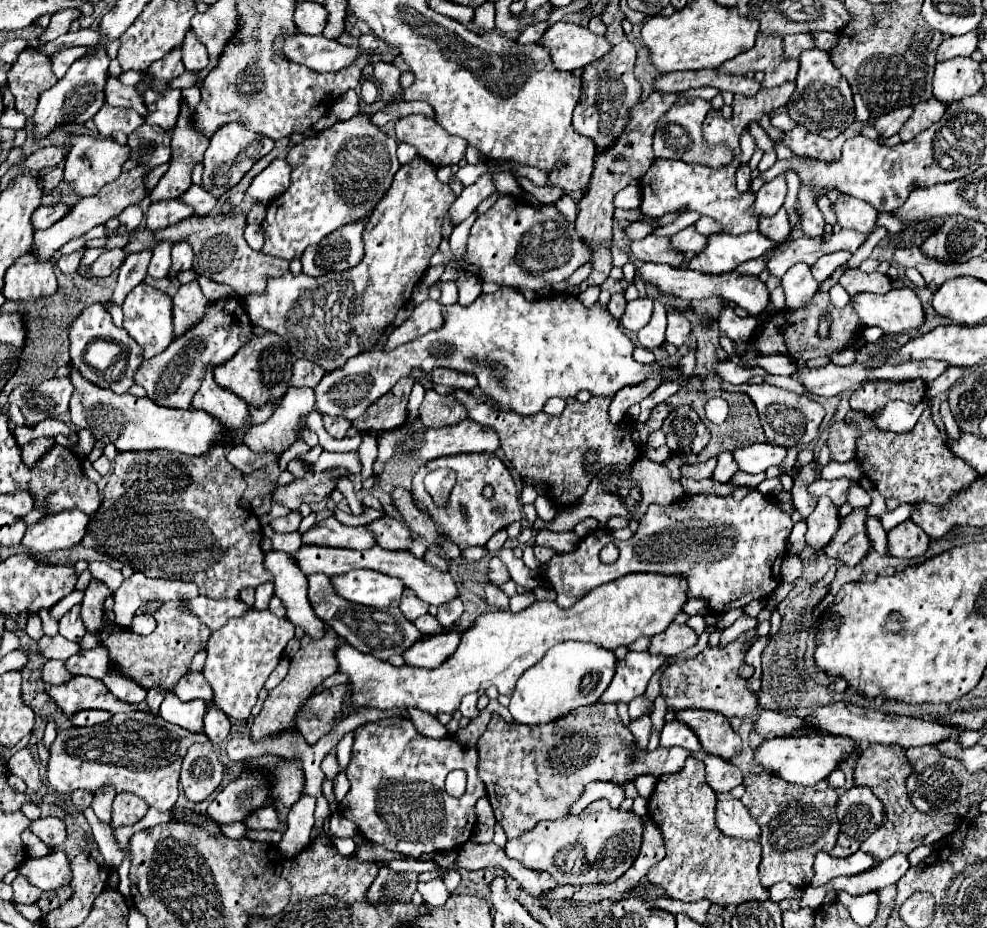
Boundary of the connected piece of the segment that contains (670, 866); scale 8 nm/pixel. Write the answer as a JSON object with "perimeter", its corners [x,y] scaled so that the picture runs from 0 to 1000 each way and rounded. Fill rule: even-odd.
{"perimeter":[[[697,816],[693,829],[683,835],[671,835],[663,848],[663,855],[657,861],[657,876],[661,885],[669,891],[675,906],[675,923],[657,939],[652,945],[655,952],[671,956],[681,969],[687,971],[709,971],[719,969],[732,977],[750,975],[760,969],[776,971],[778,960],[768,949],[768,928],[770,928],[770,908],[768,906],[744,906],[732,900],[723,885],[725,874],[725,855],[717,848],[713,839],[713,822],[705,816]]]}

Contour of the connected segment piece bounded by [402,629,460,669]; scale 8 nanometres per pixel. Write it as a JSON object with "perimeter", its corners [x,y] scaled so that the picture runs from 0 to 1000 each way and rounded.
{"perimeter":[[[456,678],[456,682],[444,682],[444,684],[430,686],[428,691],[424,691],[424,695],[417,695],[415,699],[411,699],[407,708],[411,717],[440,721],[460,704],[464,693],[466,693],[466,684]]]}

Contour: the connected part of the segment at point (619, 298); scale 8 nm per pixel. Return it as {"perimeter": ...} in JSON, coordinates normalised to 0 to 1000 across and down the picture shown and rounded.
{"perimeter":[[[630,316],[620,318],[620,322],[618,322],[618,327],[616,327],[616,335],[618,335],[618,339],[624,342],[624,344],[628,346],[630,339],[632,339],[632,333],[634,333],[634,322],[632,322],[632,318],[630,318]]]}

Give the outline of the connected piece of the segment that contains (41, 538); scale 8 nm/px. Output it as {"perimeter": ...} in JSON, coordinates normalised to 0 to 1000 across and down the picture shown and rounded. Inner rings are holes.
{"perimeter":[[[79,548],[61,551],[53,557],[45,557],[43,561],[30,566],[20,587],[32,598],[49,598],[59,592],[71,592],[83,583],[89,561],[91,557]]]}

